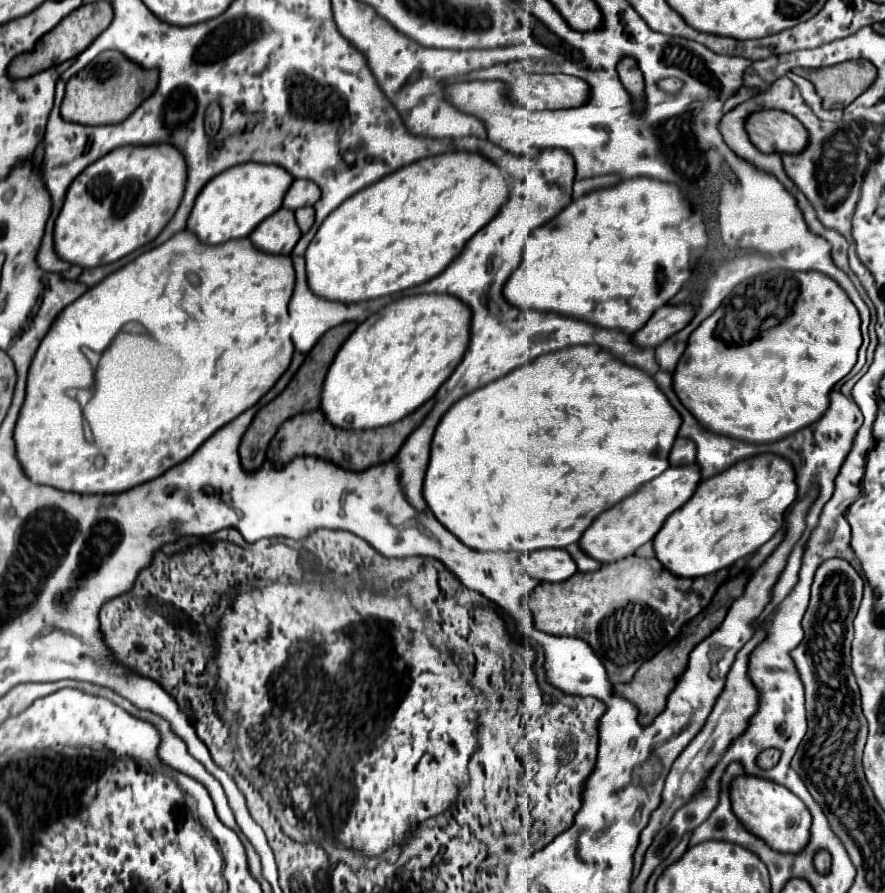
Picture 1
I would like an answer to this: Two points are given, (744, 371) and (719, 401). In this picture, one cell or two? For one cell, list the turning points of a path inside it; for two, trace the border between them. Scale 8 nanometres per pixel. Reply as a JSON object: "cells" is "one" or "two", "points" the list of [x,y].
{"cells":"one","points":[[731,386]]}

